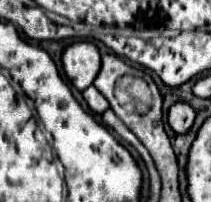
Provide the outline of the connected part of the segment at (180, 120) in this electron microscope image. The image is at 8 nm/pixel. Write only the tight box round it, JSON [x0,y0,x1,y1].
[169,102,195,134]

